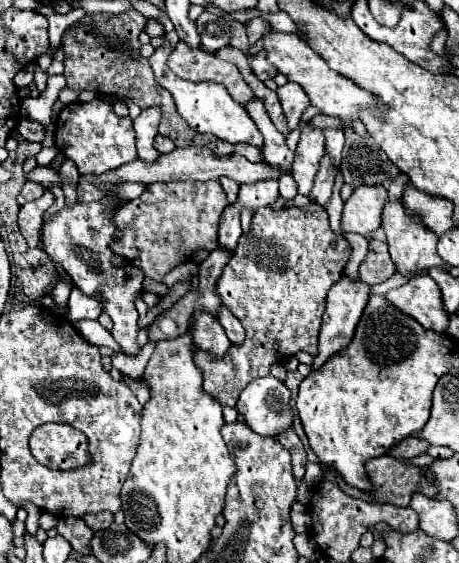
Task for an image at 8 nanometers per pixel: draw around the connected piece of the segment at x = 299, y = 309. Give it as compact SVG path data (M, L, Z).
M316 203L282 211L274 211L270 207L256 209L250 231L240 237L240 243L218 281L218 295L222 297L222 303L240 319L246 331L246 339L240 345L232 345L222 359L214 357L210 361L210 353L204 353L200 349L196 351L196 363L204 373L204 391L216 397L222 405L236 407L242 389L256 377L268 375L274 363L300 351L316 357L318 333L326 307L326 293L342 277L350 251L352 249L348 241L330 229L326 209Z

